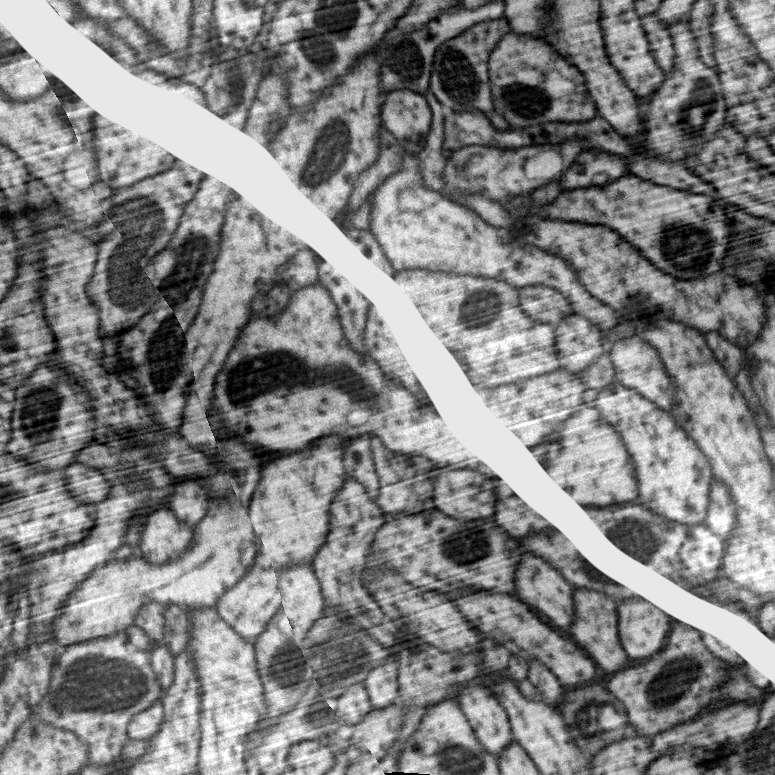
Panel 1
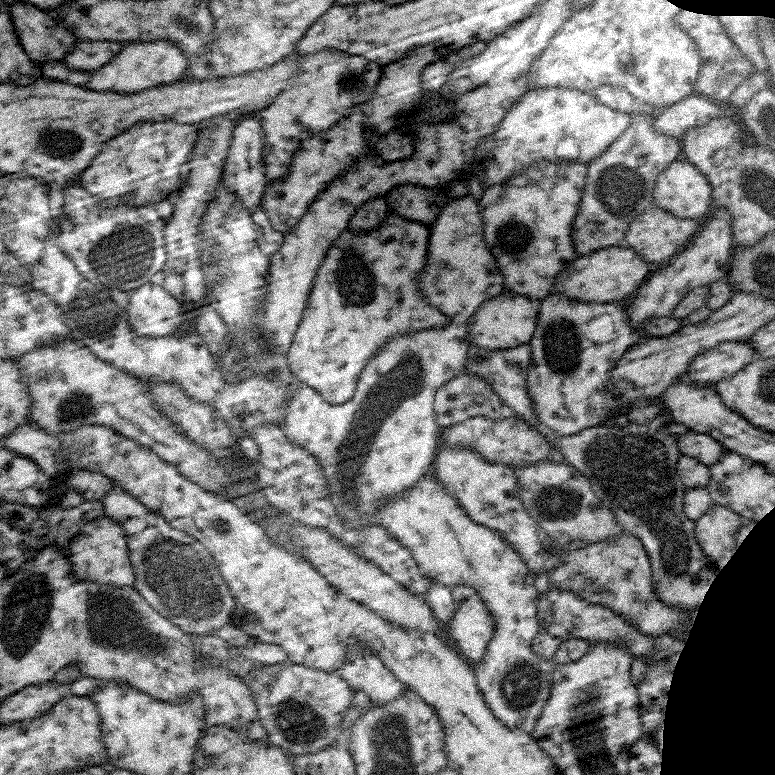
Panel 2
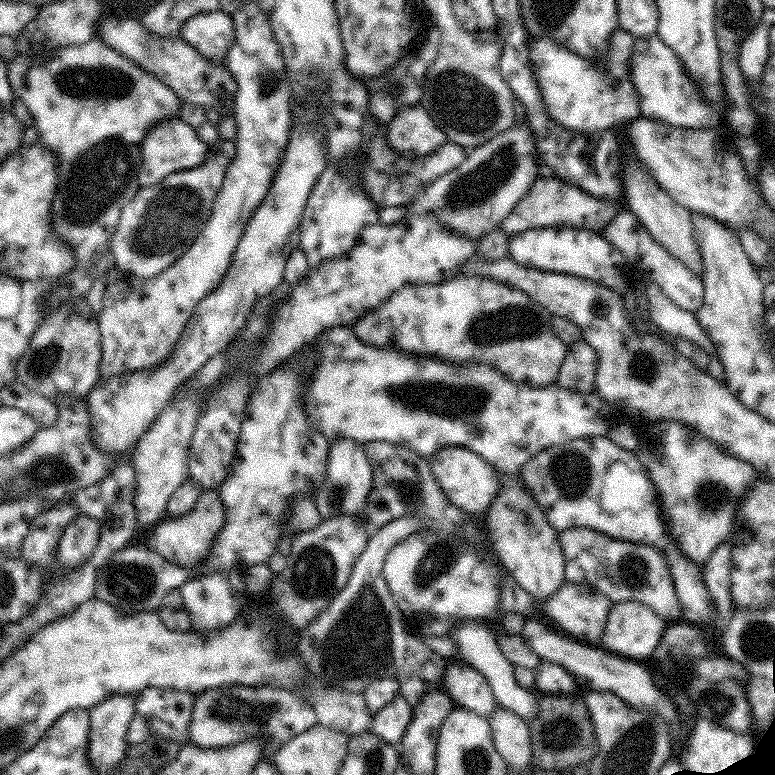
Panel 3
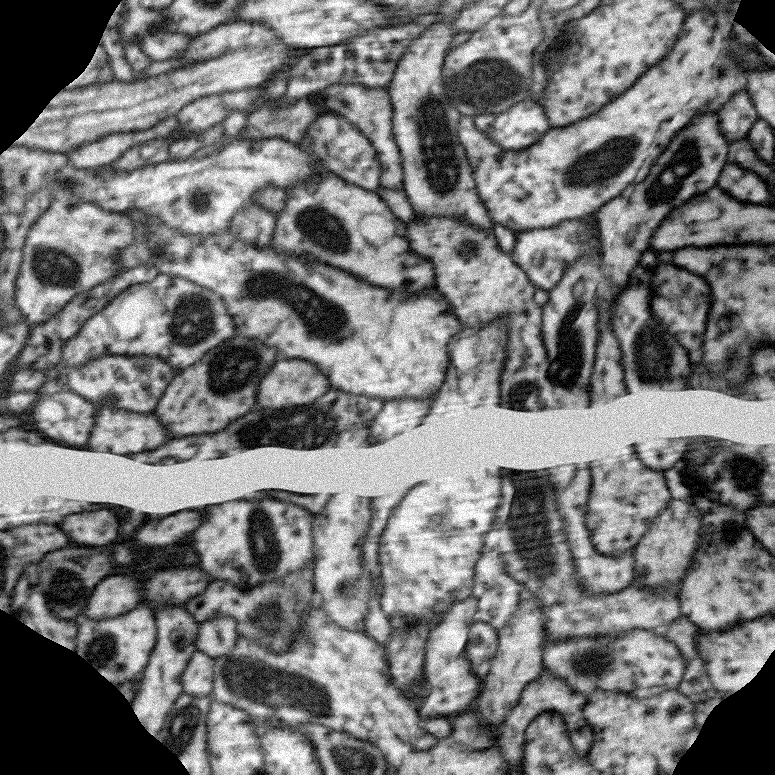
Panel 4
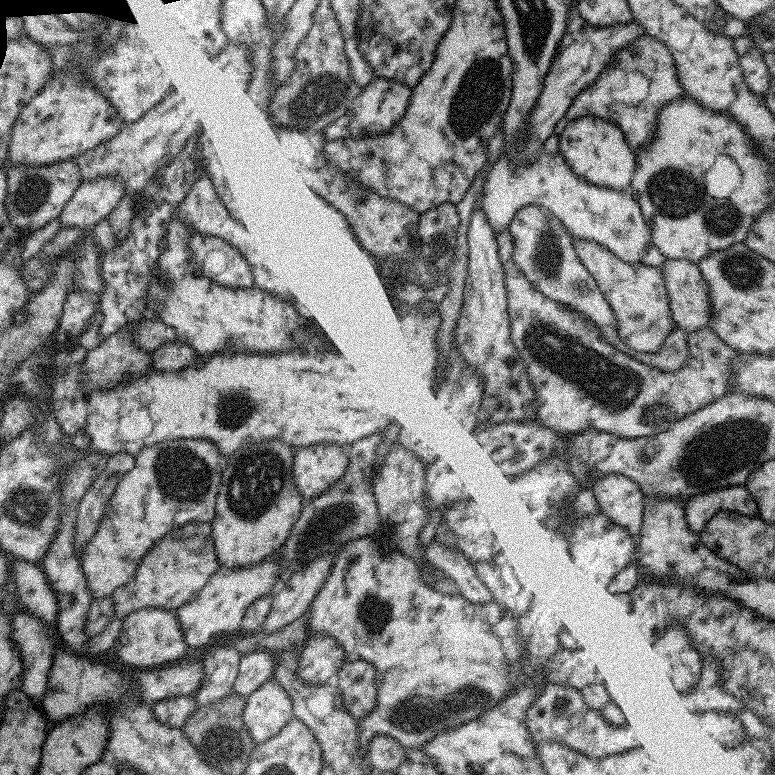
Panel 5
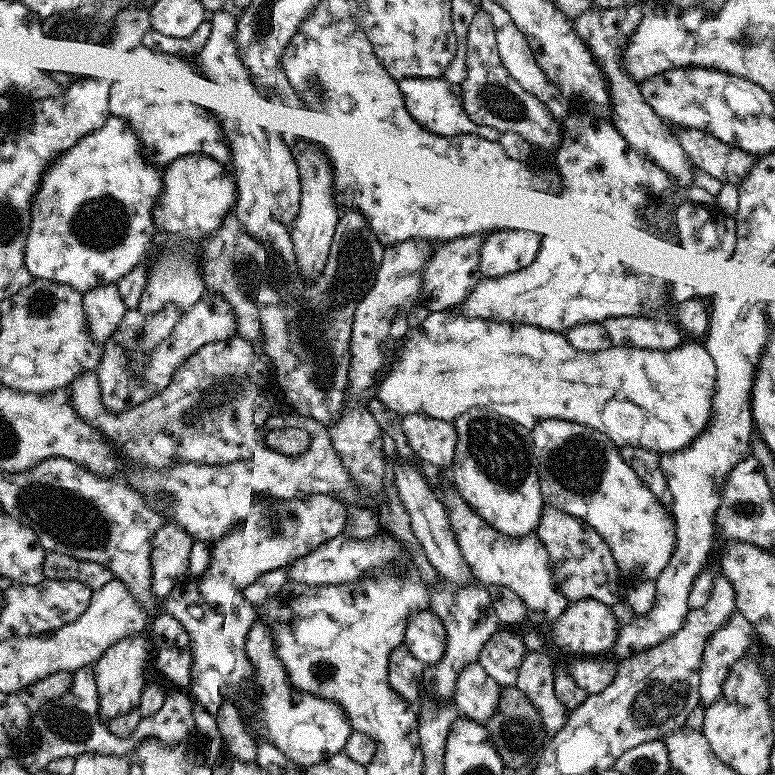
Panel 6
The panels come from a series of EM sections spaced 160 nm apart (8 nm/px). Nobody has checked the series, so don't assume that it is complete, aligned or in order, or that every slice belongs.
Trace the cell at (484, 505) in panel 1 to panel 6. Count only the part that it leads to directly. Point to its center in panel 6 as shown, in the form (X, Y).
(433, 439)

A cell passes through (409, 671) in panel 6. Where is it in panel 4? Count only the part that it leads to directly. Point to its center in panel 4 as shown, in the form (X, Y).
(216, 638)

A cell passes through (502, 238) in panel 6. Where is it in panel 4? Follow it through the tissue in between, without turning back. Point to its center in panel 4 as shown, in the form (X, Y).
(342, 148)

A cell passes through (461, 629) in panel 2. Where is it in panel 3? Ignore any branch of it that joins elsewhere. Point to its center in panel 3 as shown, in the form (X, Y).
(187, 541)

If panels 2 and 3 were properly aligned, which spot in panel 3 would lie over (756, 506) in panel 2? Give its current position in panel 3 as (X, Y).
(353, 773)

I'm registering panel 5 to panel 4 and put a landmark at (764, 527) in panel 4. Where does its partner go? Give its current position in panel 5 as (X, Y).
(771, 253)

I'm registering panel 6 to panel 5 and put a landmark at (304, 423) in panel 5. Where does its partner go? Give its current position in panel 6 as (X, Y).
(451, 406)

